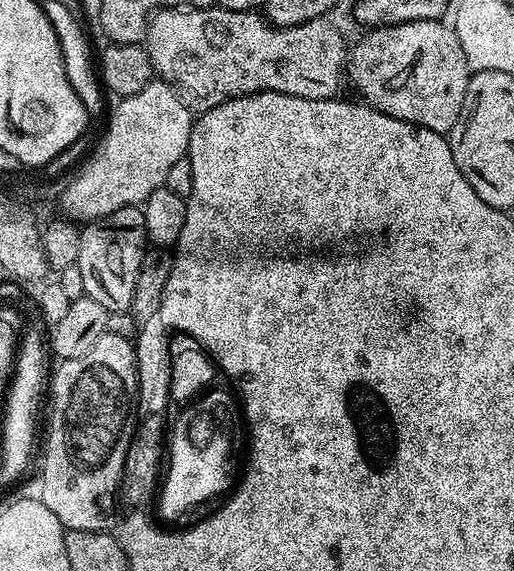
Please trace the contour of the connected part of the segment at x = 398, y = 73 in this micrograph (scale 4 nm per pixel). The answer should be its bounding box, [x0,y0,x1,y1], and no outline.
[346,20,469,134]

